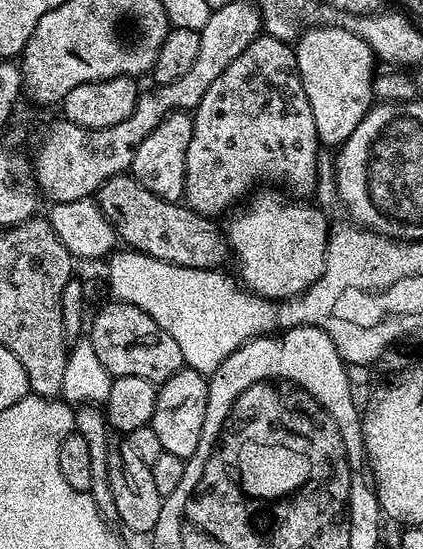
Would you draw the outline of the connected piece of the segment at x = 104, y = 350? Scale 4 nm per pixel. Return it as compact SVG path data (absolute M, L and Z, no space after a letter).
M110 301L107 307L95 313L91 323L89 320L88 338L104 369L113 377L144 377L161 385L184 367L180 347L174 337L136 305Z

